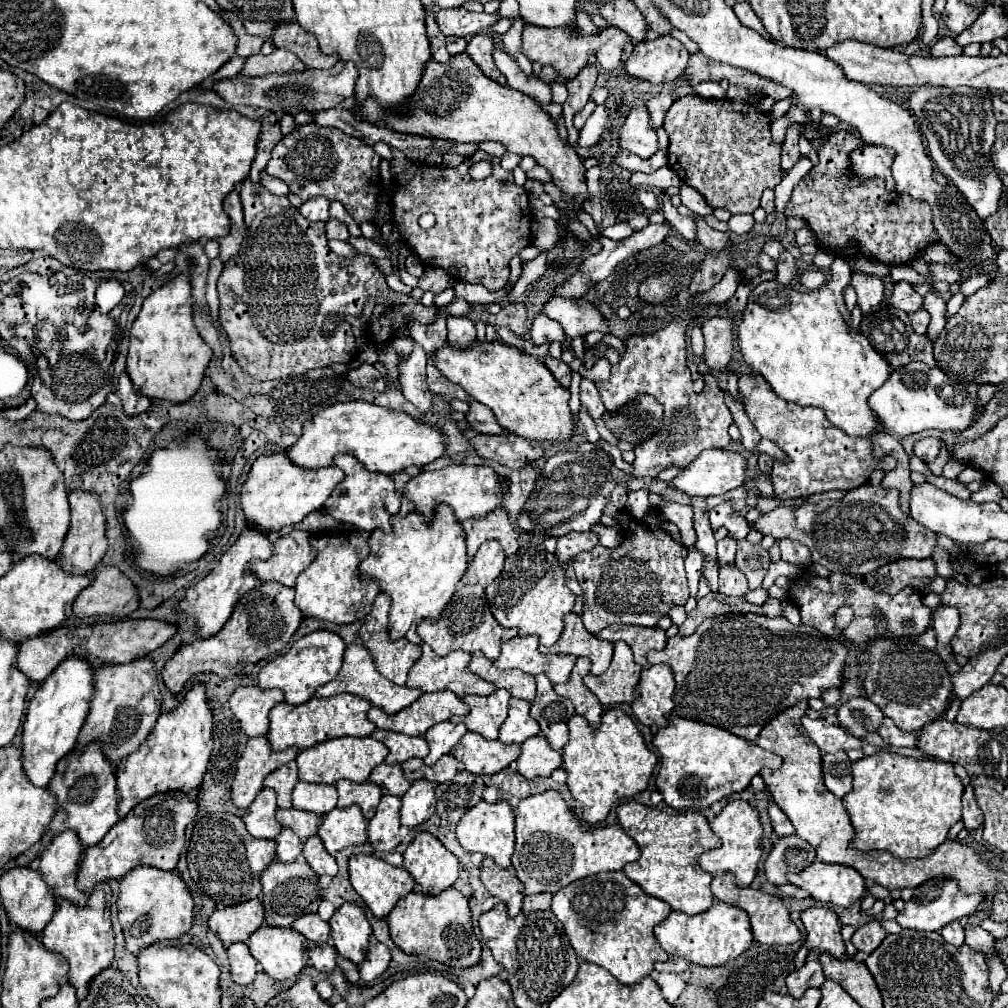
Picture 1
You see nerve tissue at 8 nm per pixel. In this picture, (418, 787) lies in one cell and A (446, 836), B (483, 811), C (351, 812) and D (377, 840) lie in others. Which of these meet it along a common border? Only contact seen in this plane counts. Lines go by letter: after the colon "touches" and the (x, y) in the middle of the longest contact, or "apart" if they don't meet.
A: touches (435, 808)
B: apart
C: apart
D: touches (399, 812)

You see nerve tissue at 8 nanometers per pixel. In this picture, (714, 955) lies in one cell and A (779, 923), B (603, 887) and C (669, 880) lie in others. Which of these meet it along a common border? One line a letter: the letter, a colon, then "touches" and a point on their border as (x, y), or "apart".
A: touches (743, 911)
B: touches (655, 936)
C: touches (695, 914)

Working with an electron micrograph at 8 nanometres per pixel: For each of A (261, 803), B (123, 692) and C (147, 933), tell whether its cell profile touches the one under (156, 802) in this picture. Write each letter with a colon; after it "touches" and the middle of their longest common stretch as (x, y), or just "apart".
A: apart
B: apart
C: touches (147, 865)

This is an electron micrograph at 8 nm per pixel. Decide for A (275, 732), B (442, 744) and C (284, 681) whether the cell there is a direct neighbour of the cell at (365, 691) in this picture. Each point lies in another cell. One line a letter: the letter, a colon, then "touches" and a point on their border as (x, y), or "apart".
A: touches (347, 693)
B: apart
C: touches (336, 675)

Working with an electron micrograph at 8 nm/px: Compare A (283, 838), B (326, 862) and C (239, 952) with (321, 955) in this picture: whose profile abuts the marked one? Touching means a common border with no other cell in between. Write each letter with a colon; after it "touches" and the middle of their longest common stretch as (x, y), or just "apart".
A: apart
B: apart
C: apart

